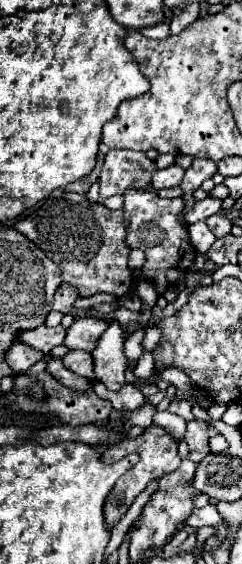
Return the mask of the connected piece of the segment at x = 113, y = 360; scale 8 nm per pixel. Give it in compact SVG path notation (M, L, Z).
M112 322L106 328L92 356L94 356L94 370L98 380L108 390L118 392L126 384L124 374L128 366L128 360L124 356L124 332L118 322Z

